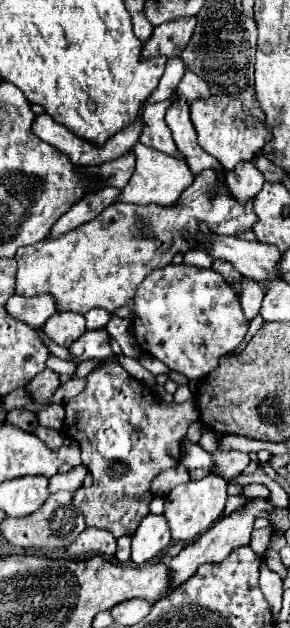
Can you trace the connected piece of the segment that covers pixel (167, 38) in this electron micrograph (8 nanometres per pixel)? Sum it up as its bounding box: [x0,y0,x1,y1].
[142,18,196,58]

